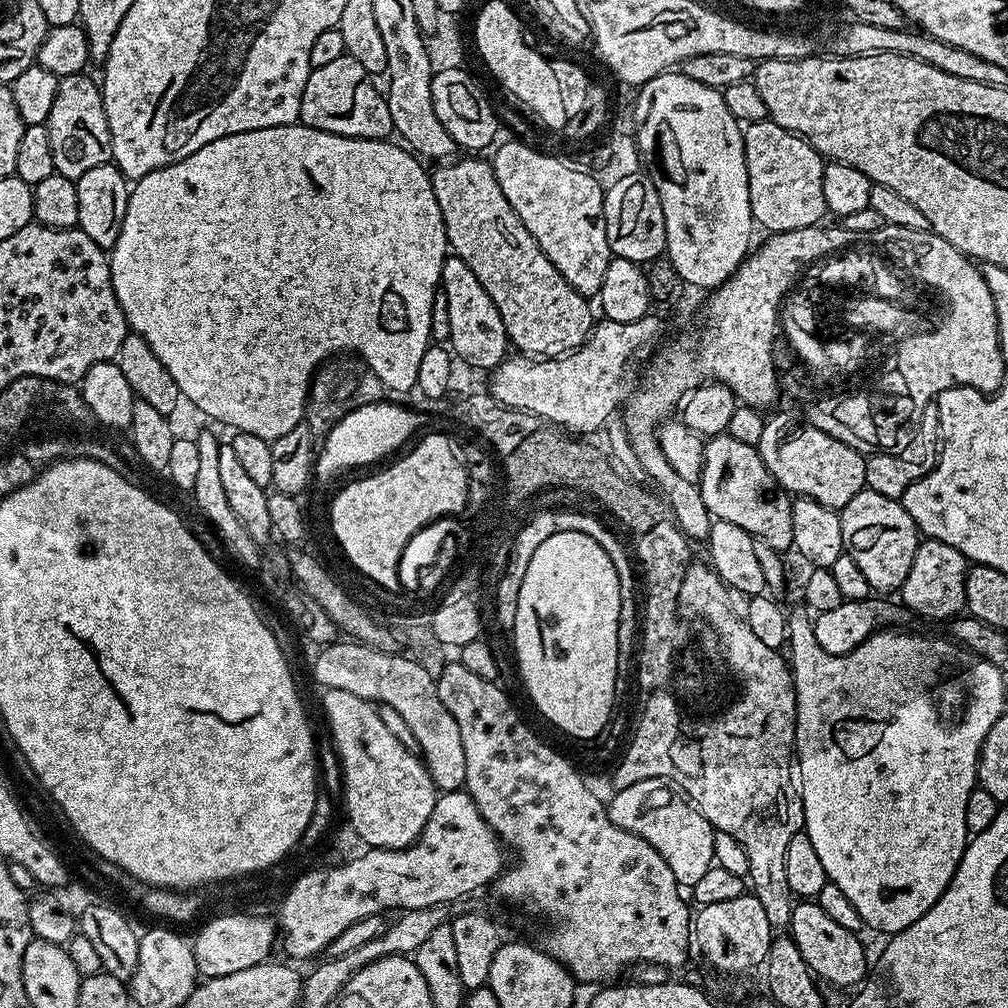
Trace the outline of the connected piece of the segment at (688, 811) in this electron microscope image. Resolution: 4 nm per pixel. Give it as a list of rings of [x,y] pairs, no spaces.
[[[655,780],[634,782],[634,786],[621,788],[615,795],[616,797],[612,801],[609,799],[606,804],[608,817],[618,826],[622,826],[622,830],[638,834],[638,838],[650,842],[650,846],[654,846],[654,850],[658,850],[658,854],[662,854],[662,858],[666,858],[666,866],[670,866],[677,884],[691,890],[694,882],[699,882],[705,876],[706,870],[713,868],[716,832],[712,823],[683,795],[677,794],[671,787],[658,786]]]

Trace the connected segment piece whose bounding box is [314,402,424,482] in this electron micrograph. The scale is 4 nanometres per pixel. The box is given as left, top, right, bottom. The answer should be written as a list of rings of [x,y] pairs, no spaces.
[[[388,403],[359,407],[328,432],[314,460],[314,476],[318,482],[326,482],[346,468],[364,466],[392,453],[423,426],[424,418],[420,413]]]

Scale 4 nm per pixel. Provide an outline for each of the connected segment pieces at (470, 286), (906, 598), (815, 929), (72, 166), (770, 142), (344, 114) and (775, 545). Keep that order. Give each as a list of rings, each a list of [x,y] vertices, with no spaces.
[[[449,254],[442,266],[440,283],[449,307],[451,351],[478,369],[498,367],[506,359],[510,341],[494,302],[490,302],[490,294],[486,294],[486,290],[482,290],[482,282],[474,278],[474,270],[470,270],[460,256]]]
[[[921,539],[914,562],[910,562],[910,574],[906,574],[906,582],[898,589],[899,599],[909,613],[915,615],[917,612],[920,616],[933,616],[936,620],[945,621],[959,617],[966,608],[969,567],[970,561],[954,550],[954,546],[946,546],[946,542],[937,540]]]
[[[800,902],[793,907],[790,935],[798,950],[802,950],[802,958],[806,958],[808,969],[825,985],[828,983],[836,988],[855,989],[870,971],[870,956],[868,960],[861,937],[846,930],[846,926],[833,922],[830,914],[826,914],[818,902]]]
[[[79,72],[60,77],[58,94],[54,94],[54,106],[50,106],[47,126],[50,151],[54,154],[54,166],[59,175],[77,180],[86,174],[86,170],[94,170],[94,166],[102,166],[112,160],[104,94],[101,85],[97,81],[95,84],[88,74]]]
[[[771,118],[759,120],[743,129],[744,157],[750,190],[752,218],[769,233],[802,230],[819,225],[826,216],[826,198],[822,198],[822,174],[826,163],[803,136],[788,132]]]
[[[347,54],[329,62],[326,66],[318,66],[312,69],[312,73],[306,78],[306,86],[302,90],[302,106],[300,107],[299,123],[310,126],[314,130],[326,130],[330,134],[349,136],[350,138],[362,138],[363,140],[387,140],[393,135],[392,119],[390,118],[390,106],[385,93],[376,89],[373,73],[362,66],[362,62],[354,62]]]
[[[733,434],[711,437],[704,446],[704,465],[698,481],[699,503],[706,506],[713,520],[742,526],[753,540],[766,542],[775,552],[784,554],[794,542],[794,518],[789,493],[766,470],[759,447],[747,444]]]

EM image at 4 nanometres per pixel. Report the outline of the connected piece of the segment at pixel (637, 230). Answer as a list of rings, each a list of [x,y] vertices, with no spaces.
[[[643,171],[621,178],[605,191],[604,225],[613,257],[621,256],[644,266],[647,260],[665,255],[666,222],[662,214],[662,202],[658,198],[658,190],[654,190],[654,182]]]

